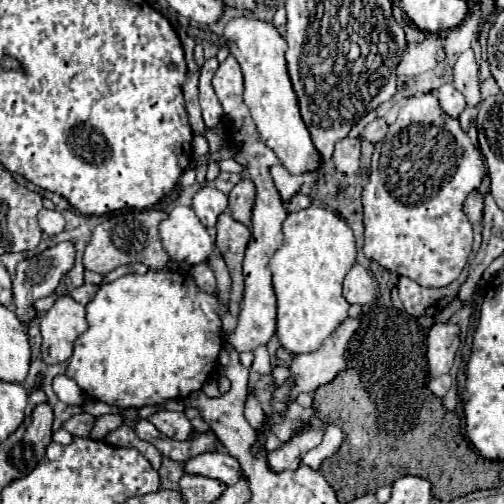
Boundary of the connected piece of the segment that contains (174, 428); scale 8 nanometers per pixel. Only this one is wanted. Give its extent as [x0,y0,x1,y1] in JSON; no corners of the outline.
[150,411,194,441]

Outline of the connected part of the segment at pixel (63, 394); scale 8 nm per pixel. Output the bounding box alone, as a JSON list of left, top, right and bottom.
[52,375,84,405]

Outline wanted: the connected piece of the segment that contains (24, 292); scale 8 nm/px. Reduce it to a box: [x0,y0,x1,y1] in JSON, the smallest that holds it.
[12,241,76,325]

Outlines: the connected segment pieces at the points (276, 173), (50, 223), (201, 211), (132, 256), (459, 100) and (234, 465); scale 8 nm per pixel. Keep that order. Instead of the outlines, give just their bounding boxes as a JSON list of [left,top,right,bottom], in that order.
[[270,165,322,201],[38,209,64,235],[192,185,228,227],[84,209,170,275],[436,83,466,117],[184,453,240,485]]

